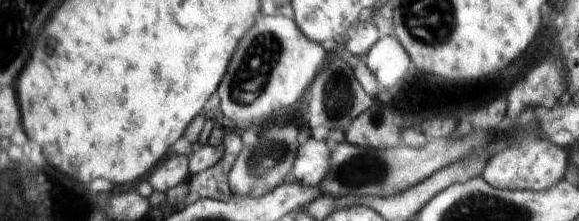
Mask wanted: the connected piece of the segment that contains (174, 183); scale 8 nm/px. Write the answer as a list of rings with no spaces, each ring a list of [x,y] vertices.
[[[185,155],[167,157],[159,166],[150,173],[147,181],[154,191],[167,193],[182,183],[189,174]]]

